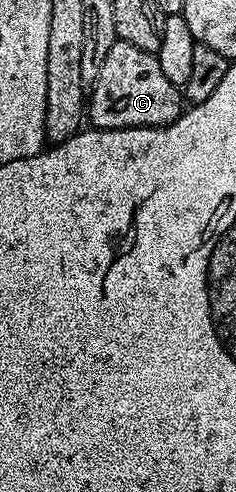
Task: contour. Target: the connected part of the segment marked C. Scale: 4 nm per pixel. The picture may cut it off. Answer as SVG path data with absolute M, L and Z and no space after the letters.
M117 40L108 50L104 62L98 67L98 76L88 92L88 120L95 128L165 128L184 111L184 96L179 85L168 82L164 70L160 70L157 55L145 52L132 42Z

